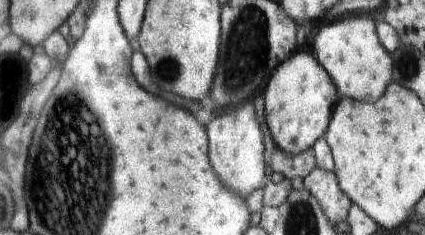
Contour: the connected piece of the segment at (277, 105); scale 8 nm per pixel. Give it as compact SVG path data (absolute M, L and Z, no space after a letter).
M295 52L273 74L266 88L266 114L262 114L269 142L288 155L304 153L328 132L338 90L325 67L308 52Z

